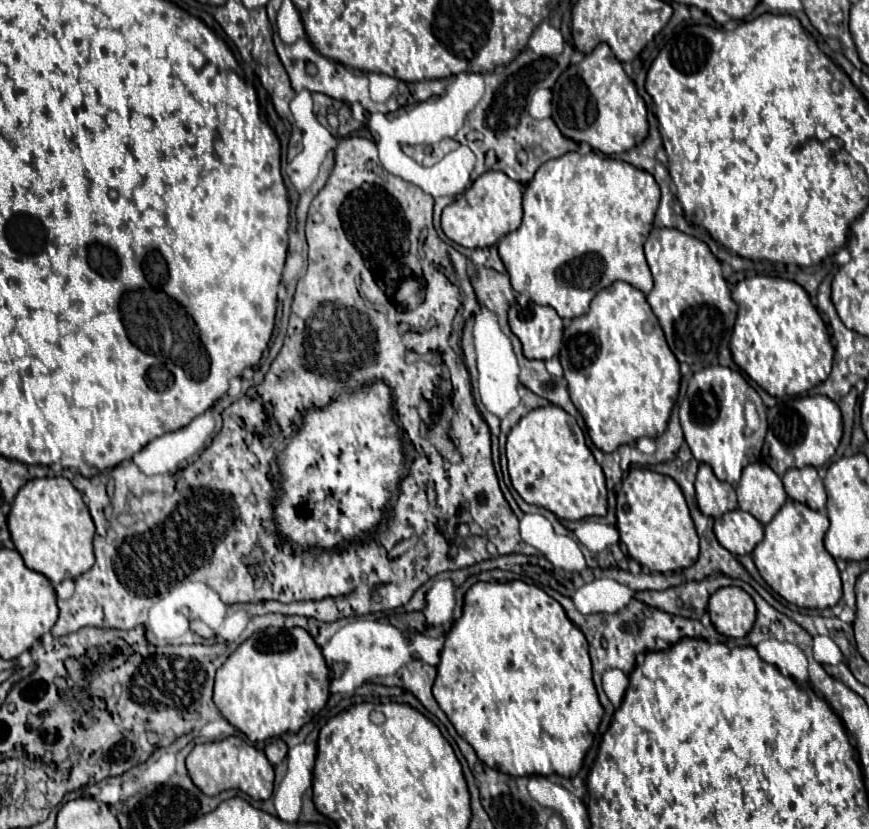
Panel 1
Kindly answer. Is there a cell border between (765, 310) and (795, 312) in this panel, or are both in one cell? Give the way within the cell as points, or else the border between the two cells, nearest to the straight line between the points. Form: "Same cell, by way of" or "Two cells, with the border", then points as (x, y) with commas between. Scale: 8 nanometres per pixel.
Same cell, by way of (777, 312)

